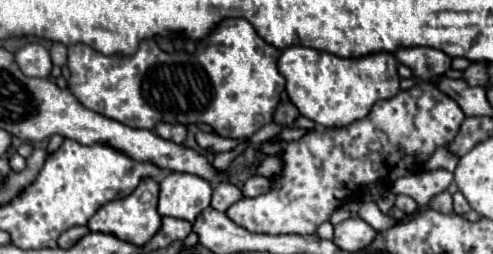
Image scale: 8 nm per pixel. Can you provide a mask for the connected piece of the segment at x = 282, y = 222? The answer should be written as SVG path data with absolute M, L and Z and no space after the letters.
M421 82L421 86L413 86L411 90L401 90L395 98L377 102L361 120L355 120L343 128L311 128L299 140L267 140L261 144L261 152L265 156L281 154L283 170L271 178L271 190L267 194L255 198L241 198L227 208L227 216L245 230L253 234L315 234L319 224L327 222L331 214L341 206L345 198L361 198L361 190L375 180L383 186L391 186L393 180L401 176L417 174L419 168L431 158L431 154L441 148L449 146L457 136L461 124L465 120L463 110L455 100L439 92L431 82Z

